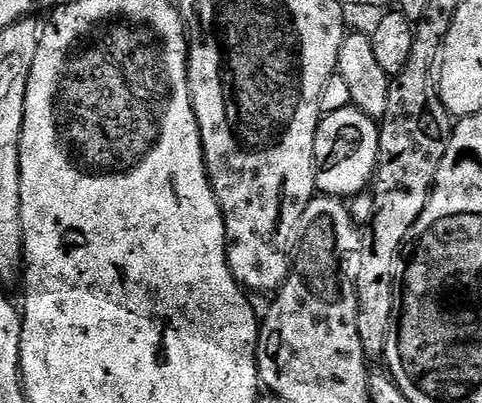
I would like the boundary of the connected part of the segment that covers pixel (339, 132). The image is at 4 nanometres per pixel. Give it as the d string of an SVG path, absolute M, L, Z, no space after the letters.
M350 106L324 113L315 134L313 165L317 192L322 196L338 198L360 197L364 193L361 191L370 187L377 170L380 133L378 121L363 114L358 108Z

